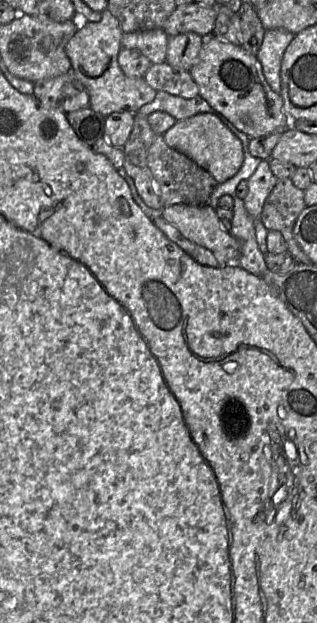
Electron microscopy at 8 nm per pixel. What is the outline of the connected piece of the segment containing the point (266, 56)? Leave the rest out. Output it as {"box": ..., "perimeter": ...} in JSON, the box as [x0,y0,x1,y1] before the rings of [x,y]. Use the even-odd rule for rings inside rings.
{"box":[257,29,294,94],"perimeter":[[[269,29],[264,33],[257,57],[271,89],[281,94],[281,64],[284,52],[294,34],[285,29]]]}

